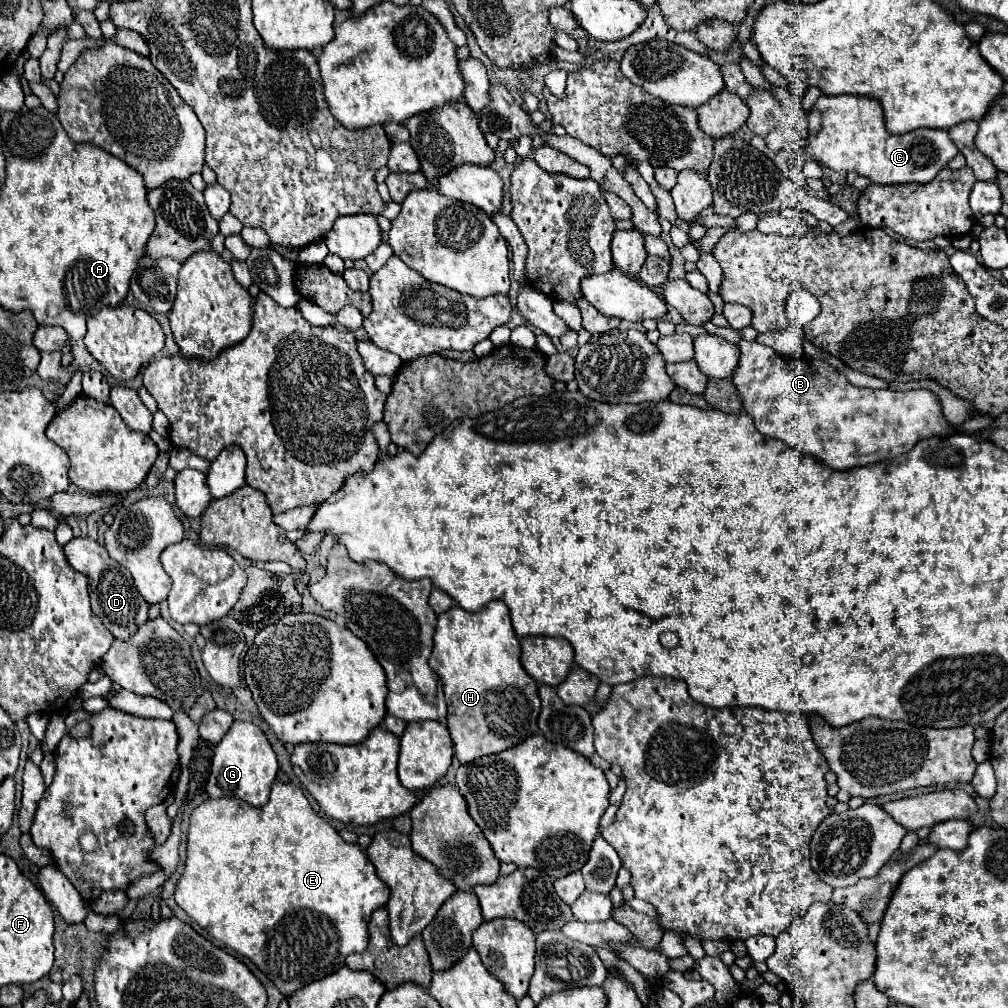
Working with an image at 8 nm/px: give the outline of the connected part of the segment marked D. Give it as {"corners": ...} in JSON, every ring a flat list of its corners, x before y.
{"corners":[[75,537,65,545,65,555,67,561,71,563,73,569,77,569,79,573,87,575,89,579,89,595,91,595,91,609,93,613,103,621,103,625,121,639,129,639,137,627,147,619,147,601,141,597,141,593,135,589,133,579,129,577,127,569,121,569,121,565,117,565,117,561,113,561,107,553,107,549,89,539,89,537]]}

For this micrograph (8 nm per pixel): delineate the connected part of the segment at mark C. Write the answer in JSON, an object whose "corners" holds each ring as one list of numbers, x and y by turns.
{"corners":[[871,97,817,99,817,139,809,157,833,171,857,171,873,183,929,183,959,153,941,129,915,129,905,135,887,133,881,105]]}

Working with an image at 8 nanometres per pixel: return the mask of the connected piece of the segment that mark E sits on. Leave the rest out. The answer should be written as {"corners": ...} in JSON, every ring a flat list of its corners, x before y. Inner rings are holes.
{"corners":[[275,781,271,787,271,795,269,795,269,803,265,807,251,807,249,803,241,801,239,797,221,797,221,799,207,799,201,805,197,805,191,813,191,821,189,821,189,833,187,833,187,859,185,859,185,871,181,873,177,885,175,885,175,901,177,905,191,915,205,931,209,931,217,941,221,941,223,945,235,949,237,953,245,955,247,959,251,959,273,983,275,987,289,997,293,991,301,989,303,985,317,981,329,973,335,973,337,969,341,969,345,965,345,957,351,953,361,953,367,949,369,943,369,919,371,913,379,907,385,907,385,901,389,899,389,889,387,885,377,877,375,867,371,865,371,861,367,859,367,855,359,849,359,845,355,843,345,843,341,839,341,835,323,819,319,817,313,807,309,805,307,797,303,795,303,791,293,785,293,783,279,783]]}

